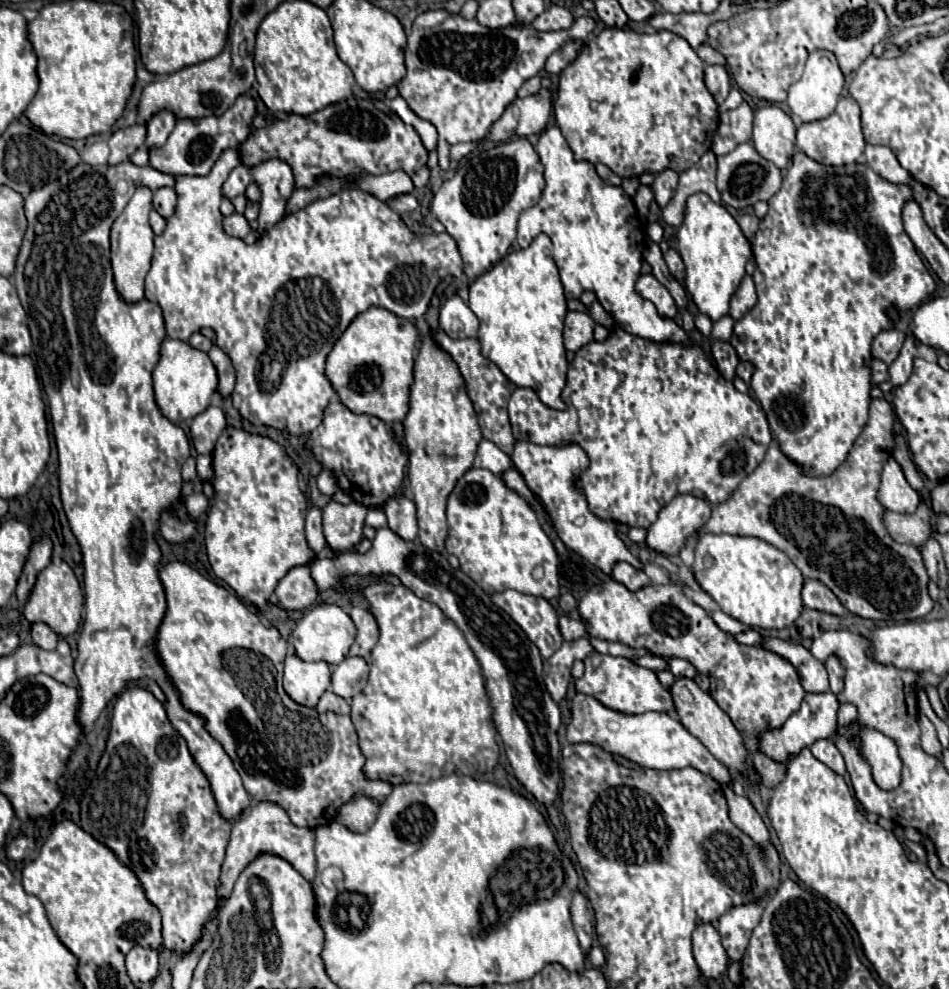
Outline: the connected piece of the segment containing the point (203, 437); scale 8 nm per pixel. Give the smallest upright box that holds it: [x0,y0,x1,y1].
[191,407,225,453]

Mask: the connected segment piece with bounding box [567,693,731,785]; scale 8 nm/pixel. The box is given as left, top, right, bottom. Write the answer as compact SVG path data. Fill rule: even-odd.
M577 693L571 707L571 723L567 725L567 741L569 743L595 743L613 755L623 755L641 767L651 769L685 769L695 767L705 775L711 775L721 785L731 781L729 767L717 761L709 749L689 735L689 731L667 713L641 713L641 715L625 715L621 711L613 711L603 703L597 703L591 695Z

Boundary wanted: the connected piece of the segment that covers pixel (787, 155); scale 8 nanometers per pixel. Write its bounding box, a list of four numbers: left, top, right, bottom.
[753,105,795,169]

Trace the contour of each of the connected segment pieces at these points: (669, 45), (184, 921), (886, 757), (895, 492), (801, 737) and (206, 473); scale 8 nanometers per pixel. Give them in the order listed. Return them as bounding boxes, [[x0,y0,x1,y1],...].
[[553,29,719,177],[81,687,233,955],[855,725,901,791],[877,459,919,513],[759,691,839,763],[197,455,213,481]]

